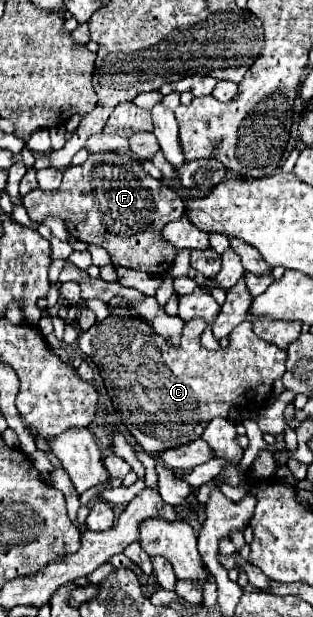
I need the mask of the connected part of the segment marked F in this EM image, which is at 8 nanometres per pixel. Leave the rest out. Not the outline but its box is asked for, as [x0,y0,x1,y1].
[23,153,185,275]

